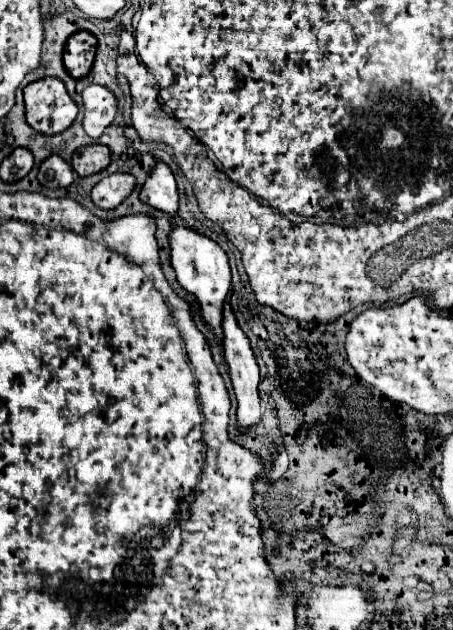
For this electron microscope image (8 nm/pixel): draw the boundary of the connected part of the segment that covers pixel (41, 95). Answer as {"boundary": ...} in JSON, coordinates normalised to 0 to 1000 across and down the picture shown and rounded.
{"boundary":[[[91,124],[55,137],[60,194],[91,213],[148,206],[174,171],[130,124]]]}

